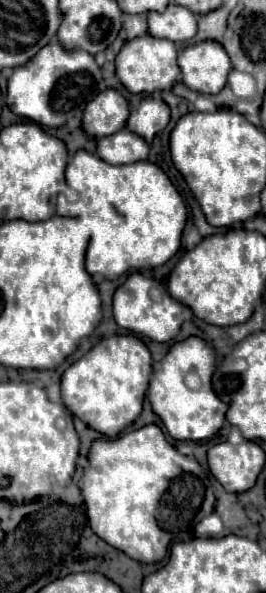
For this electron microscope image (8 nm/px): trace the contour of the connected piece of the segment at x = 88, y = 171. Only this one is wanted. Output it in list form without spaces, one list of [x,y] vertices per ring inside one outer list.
[[[81,149],[69,161],[65,177],[79,199],[77,203],[69,203],[65,195],[59,195],[57,213],[79,219],[89,229],[91,241],[85,249],[85,271],[89,275],[101,275],[113,281],[127,271],[155,269],[179,251],[187,207],[169,177],[155,163],[109,165],[99,155]]]

